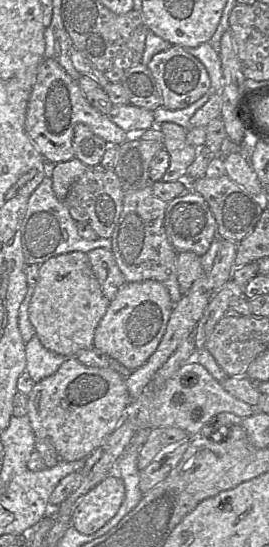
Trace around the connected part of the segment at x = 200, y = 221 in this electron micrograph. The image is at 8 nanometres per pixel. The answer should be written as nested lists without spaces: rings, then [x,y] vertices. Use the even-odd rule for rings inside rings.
[[[188,190],[167,203],[164,229],[176,252],[191,251],[199,257],[208,251],[213,239],[218,237],[217,224],[206,200],[193,190]]]

